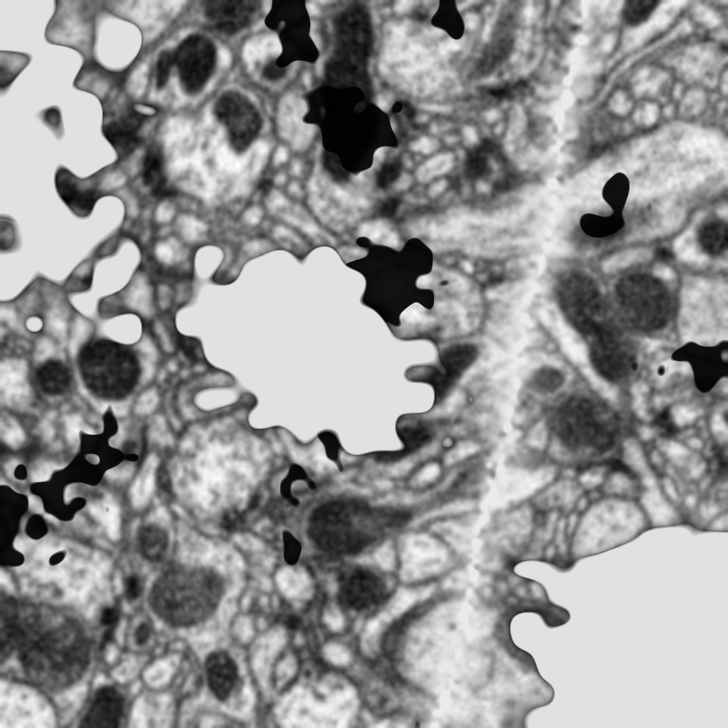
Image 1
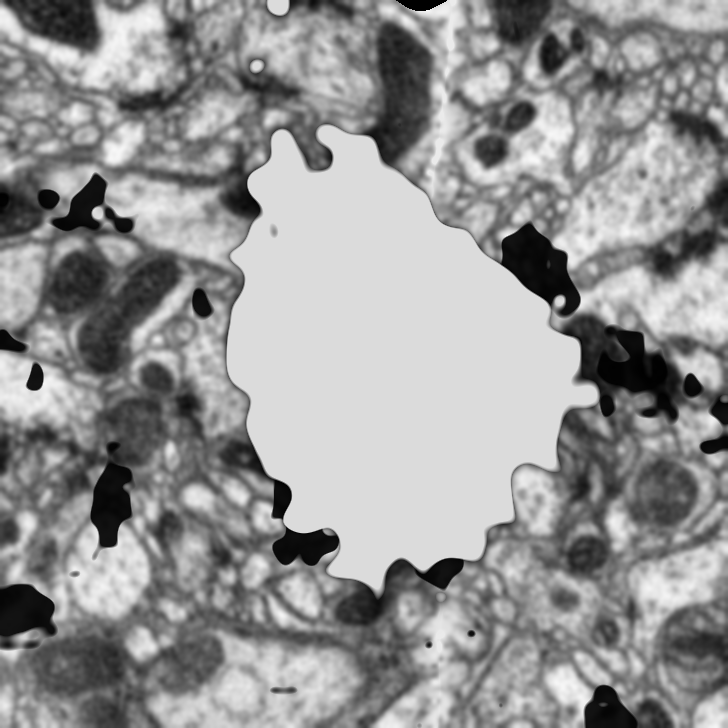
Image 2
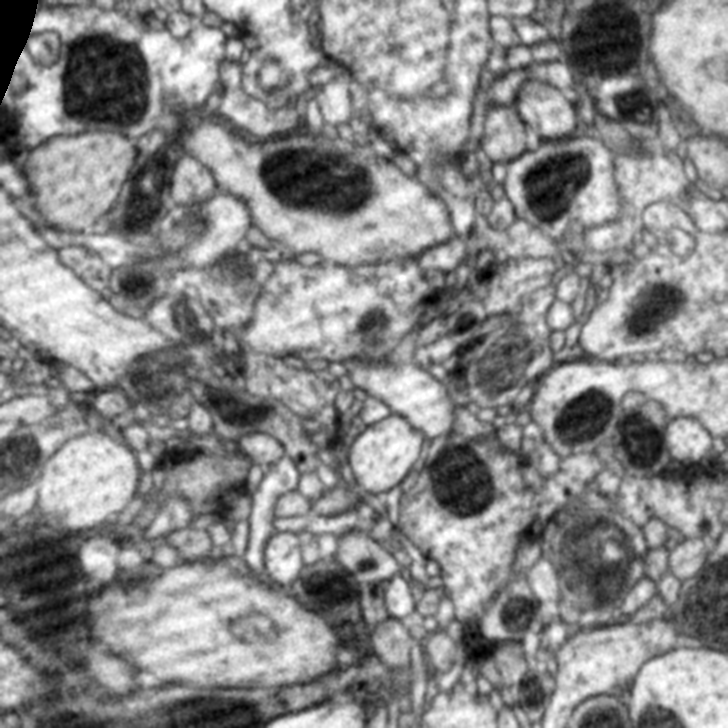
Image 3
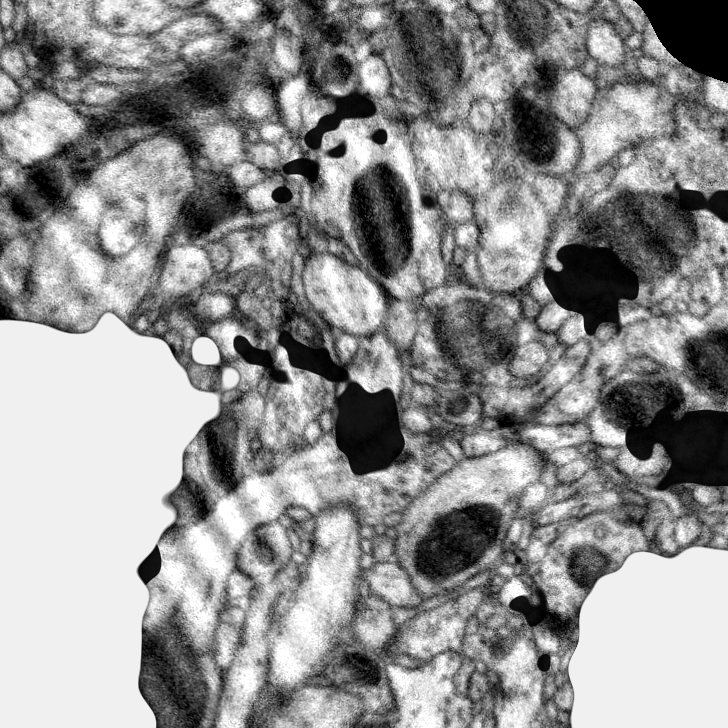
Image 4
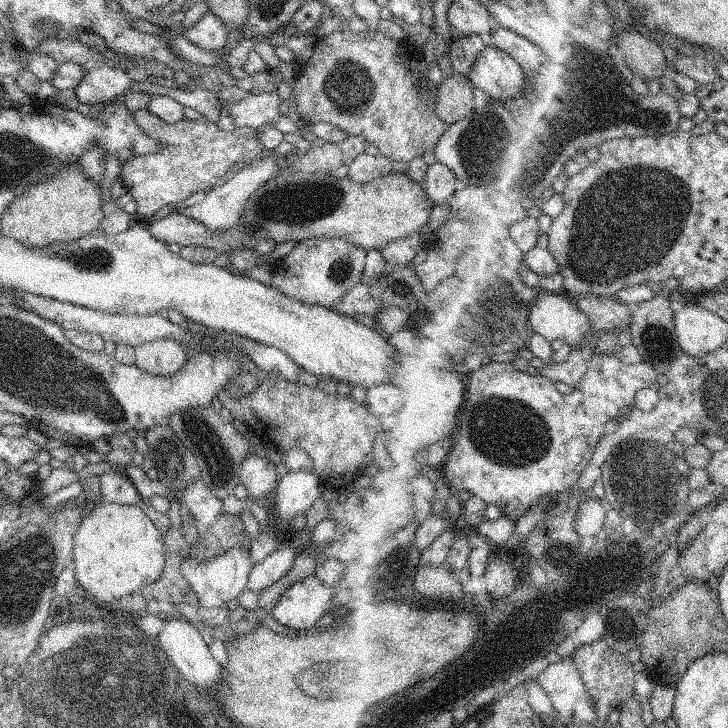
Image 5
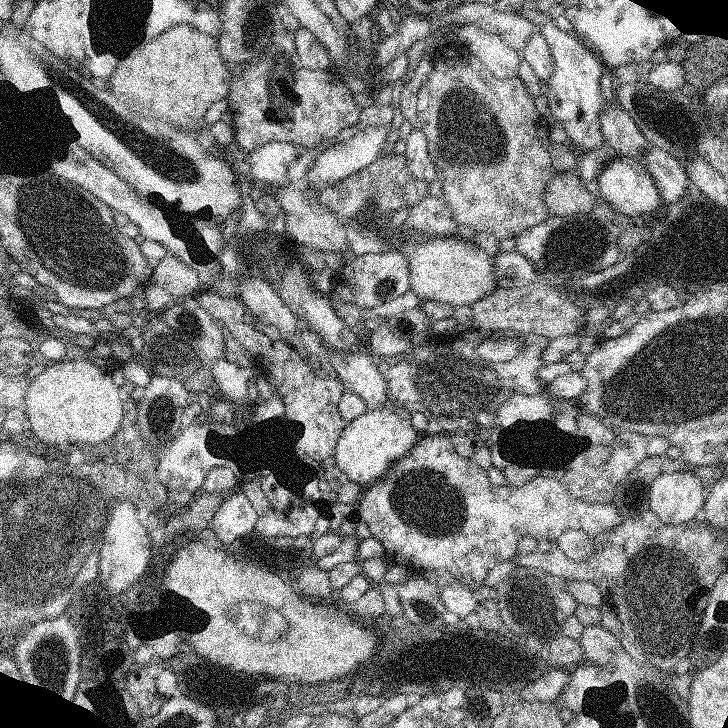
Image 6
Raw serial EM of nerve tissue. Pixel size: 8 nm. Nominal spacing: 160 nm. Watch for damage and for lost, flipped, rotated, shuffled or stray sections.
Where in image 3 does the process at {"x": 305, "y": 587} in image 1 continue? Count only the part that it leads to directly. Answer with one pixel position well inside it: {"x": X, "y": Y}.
{"x": 399, "y": 601}

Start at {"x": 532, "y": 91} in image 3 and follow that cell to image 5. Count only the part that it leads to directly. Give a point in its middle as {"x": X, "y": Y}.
{"x": 496, "y": 73}

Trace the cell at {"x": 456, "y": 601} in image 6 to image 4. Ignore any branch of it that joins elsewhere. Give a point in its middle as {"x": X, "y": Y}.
{"x": 374, "y": 77}

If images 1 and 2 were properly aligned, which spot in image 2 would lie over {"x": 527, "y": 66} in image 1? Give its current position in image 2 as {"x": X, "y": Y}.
{"x": 208, "y": 69}

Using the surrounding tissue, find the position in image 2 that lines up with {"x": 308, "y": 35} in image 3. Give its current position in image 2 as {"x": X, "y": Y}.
{"x": 229, "y": 74}

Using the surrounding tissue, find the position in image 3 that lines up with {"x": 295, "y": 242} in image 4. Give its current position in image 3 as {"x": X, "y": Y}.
{"x": 369, "y": 509}

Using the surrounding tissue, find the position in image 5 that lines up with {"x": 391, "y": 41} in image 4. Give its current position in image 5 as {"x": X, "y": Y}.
{"x": 633, "y": 514}

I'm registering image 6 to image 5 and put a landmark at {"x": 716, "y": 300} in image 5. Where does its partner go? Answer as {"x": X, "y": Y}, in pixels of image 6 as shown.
{"x": 707, "y": 484}

